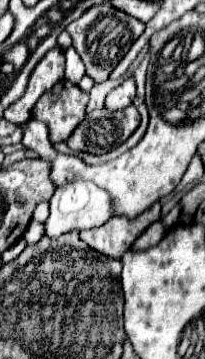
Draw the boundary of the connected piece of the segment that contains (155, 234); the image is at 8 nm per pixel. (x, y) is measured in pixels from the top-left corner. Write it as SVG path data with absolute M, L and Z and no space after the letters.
M155 221L155 223L133 243L133 249L147 249L147 247L159 243L159 241L165 237L165 233L167 233L165 223L163 223L163 221Z

